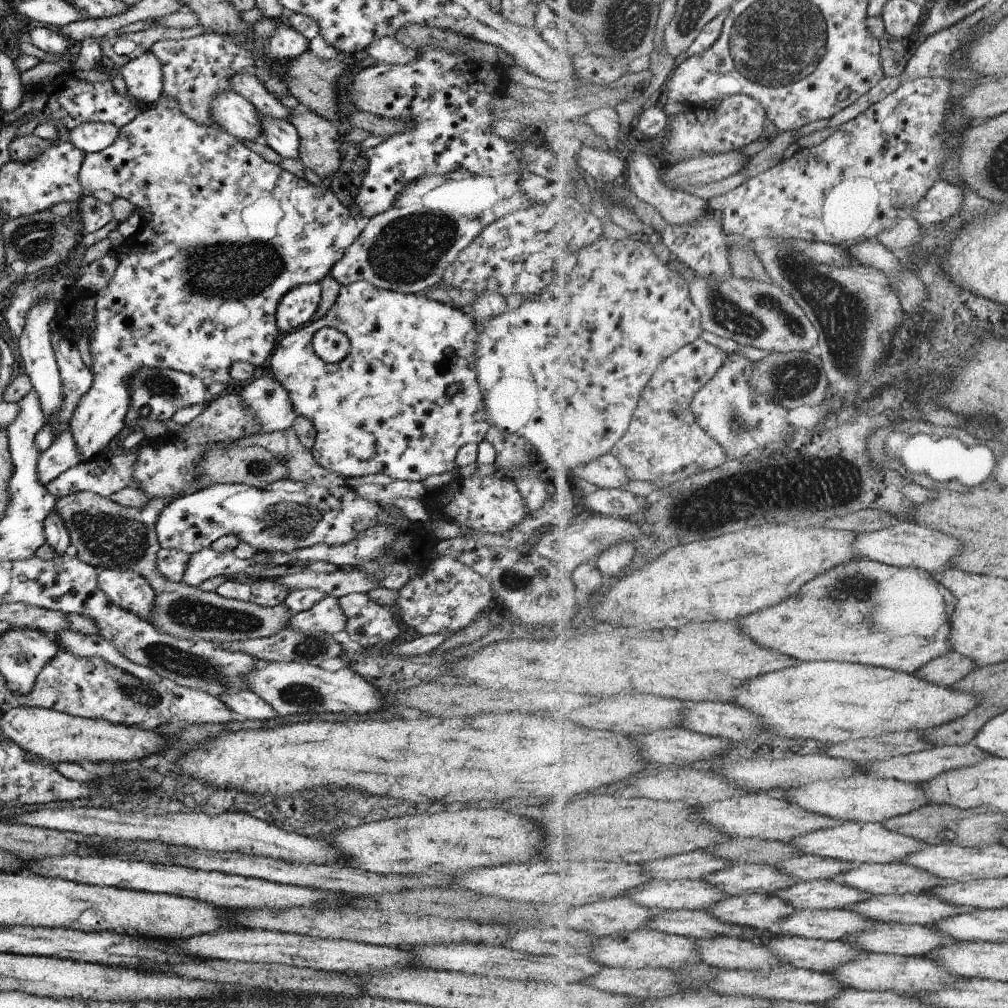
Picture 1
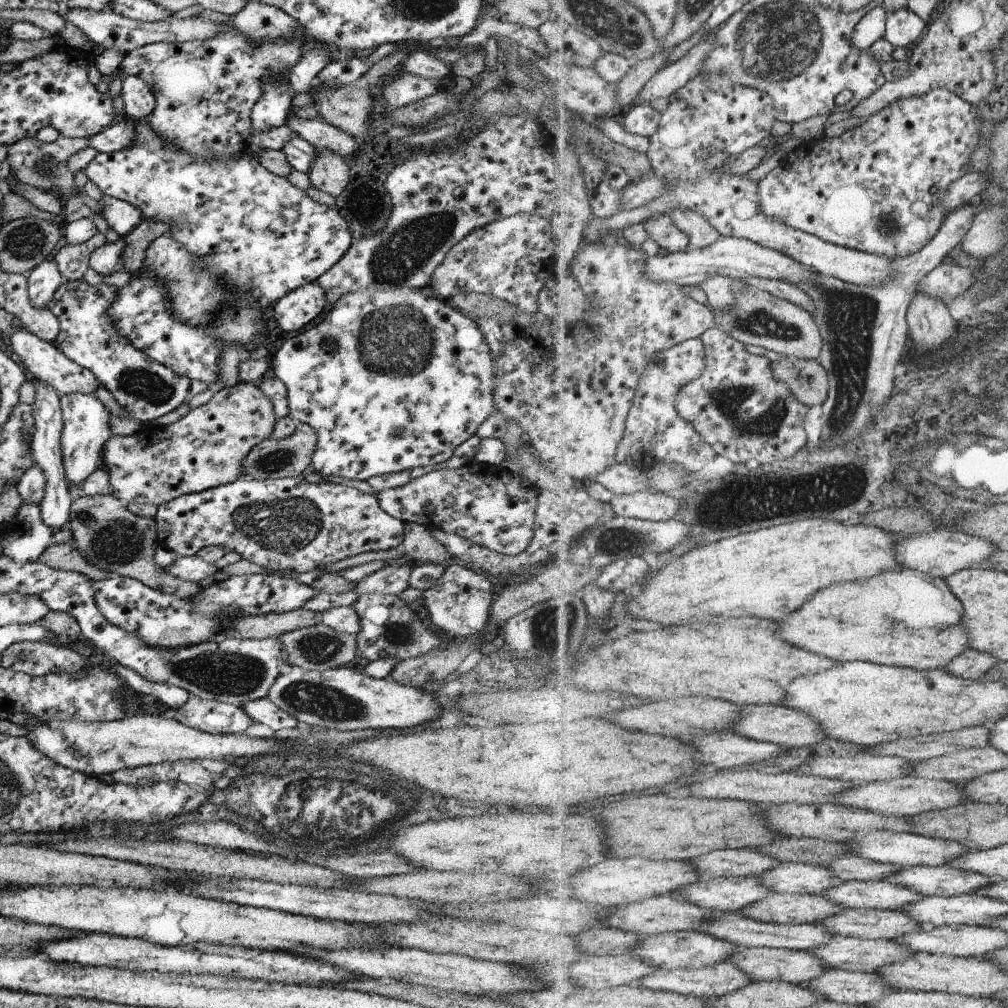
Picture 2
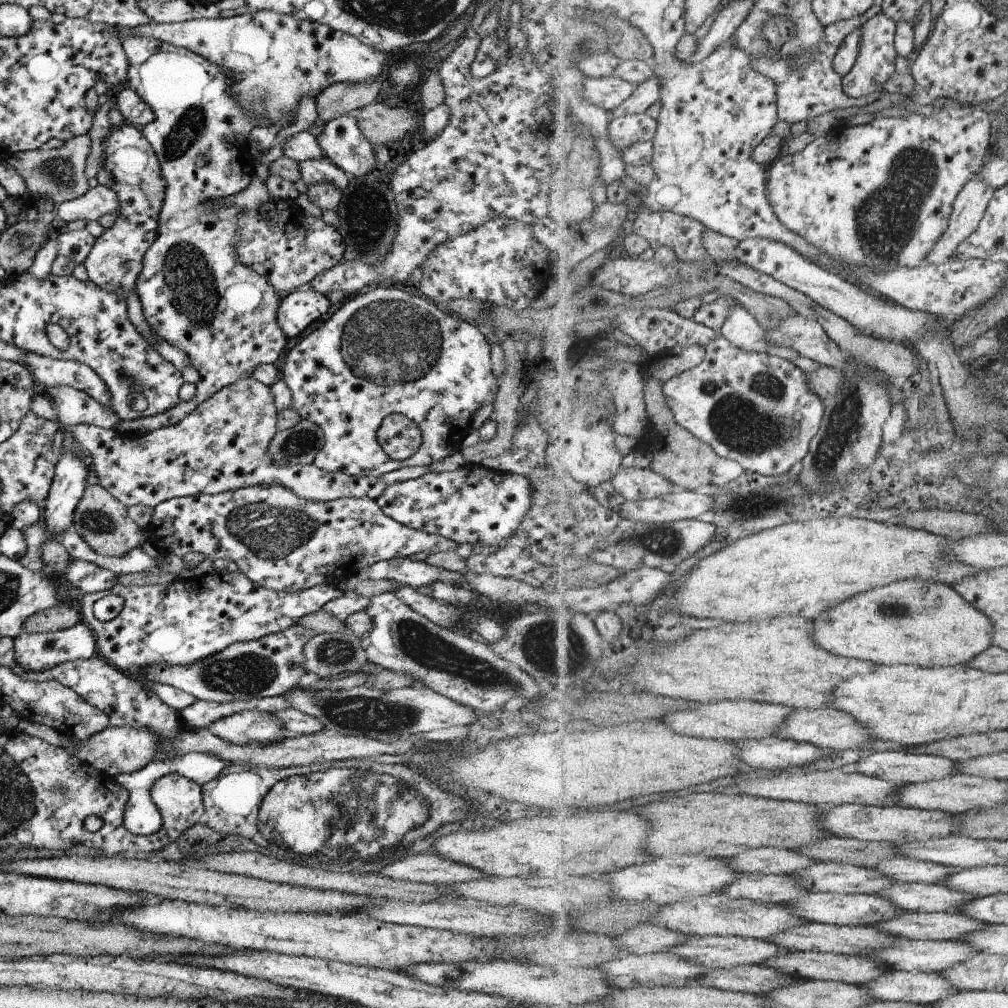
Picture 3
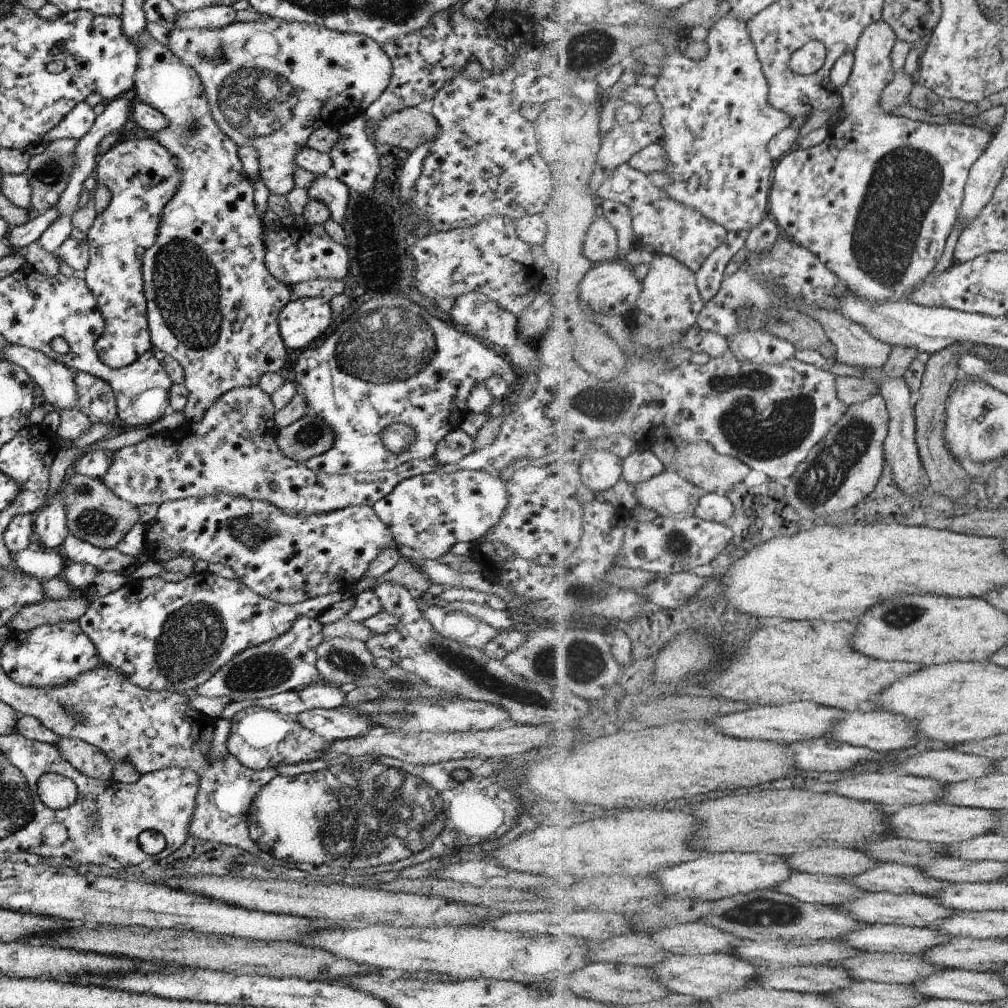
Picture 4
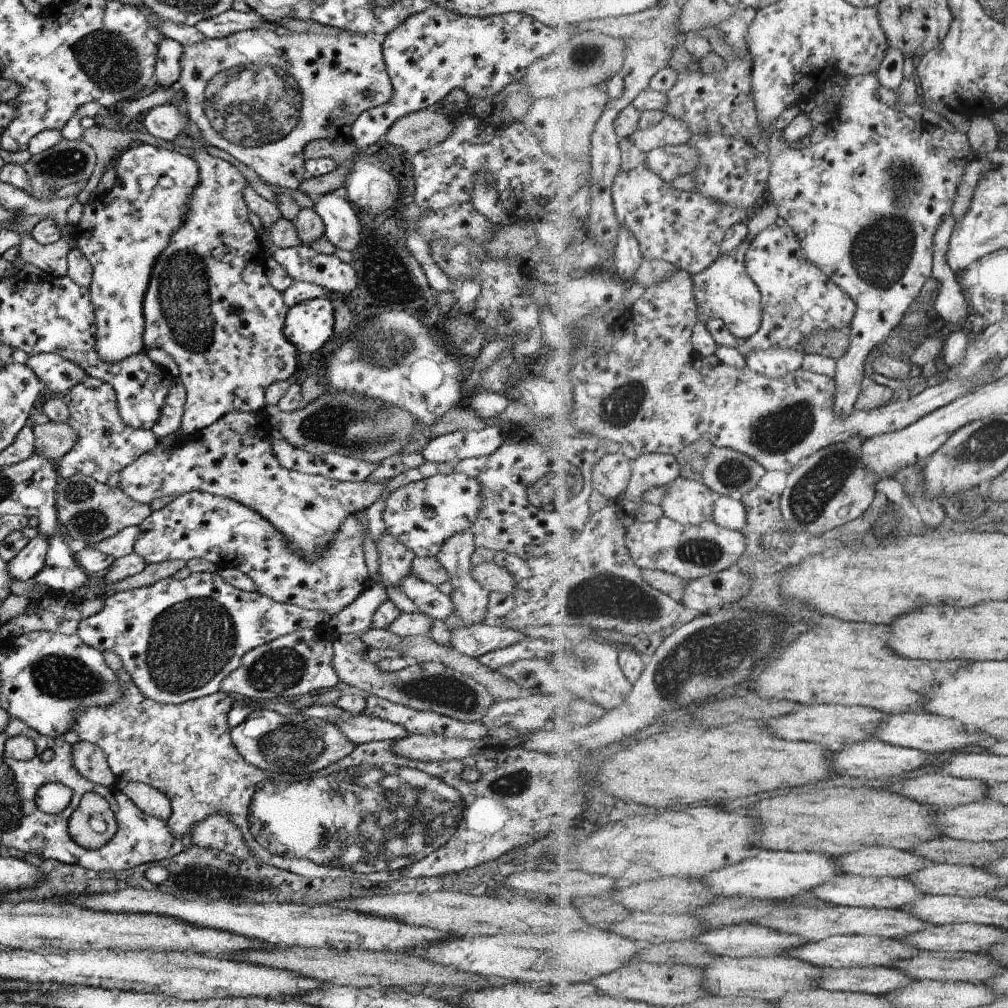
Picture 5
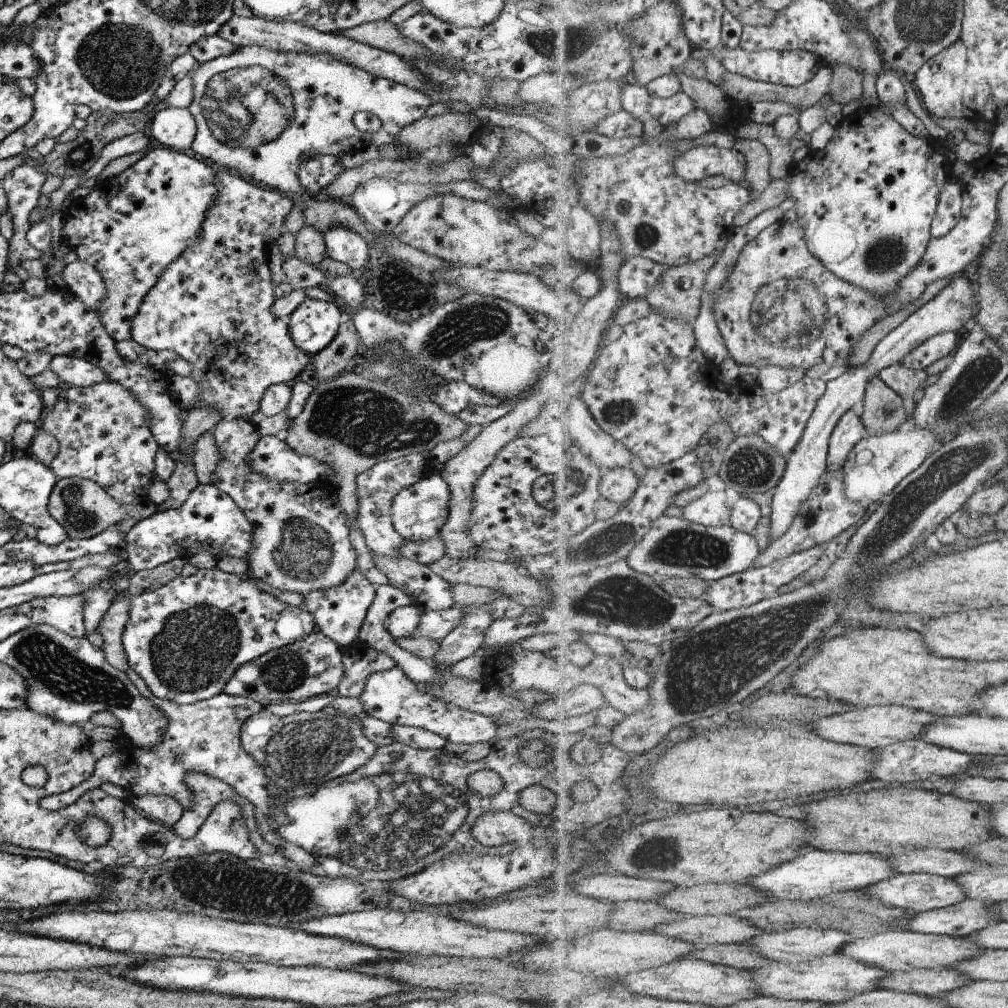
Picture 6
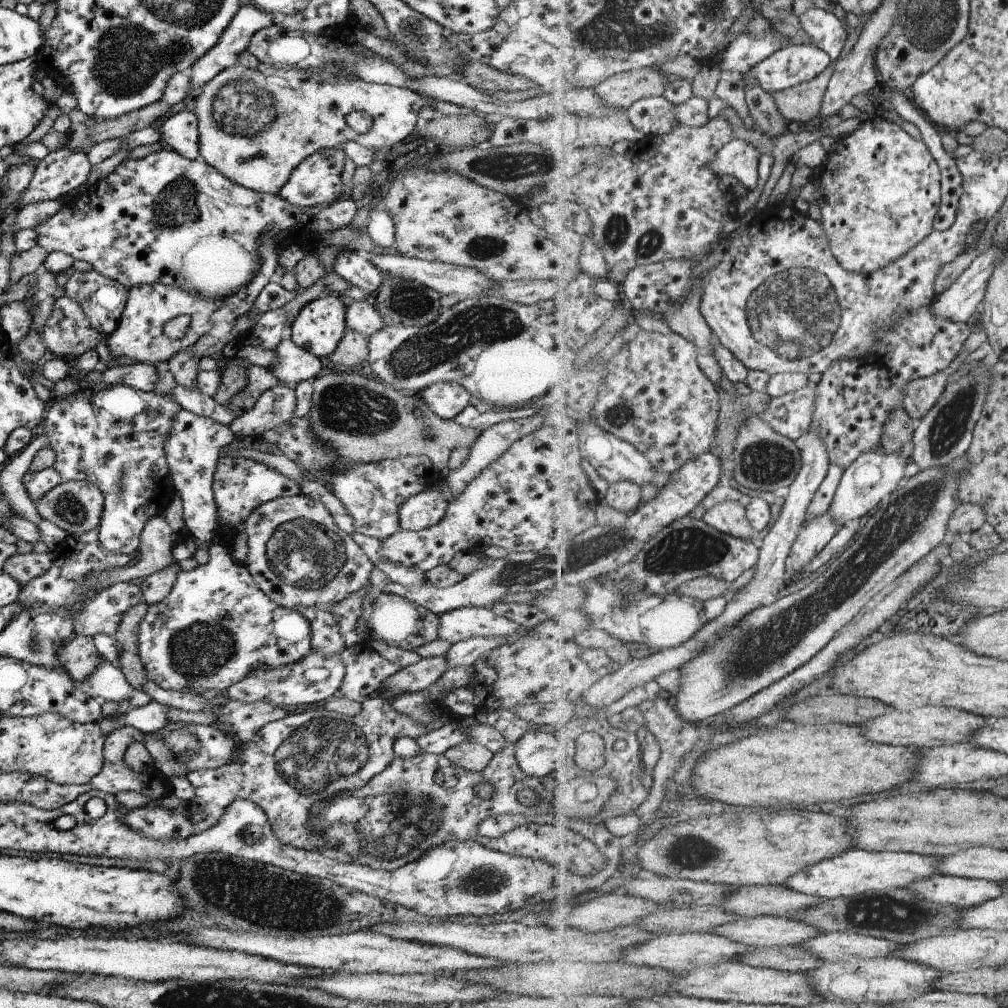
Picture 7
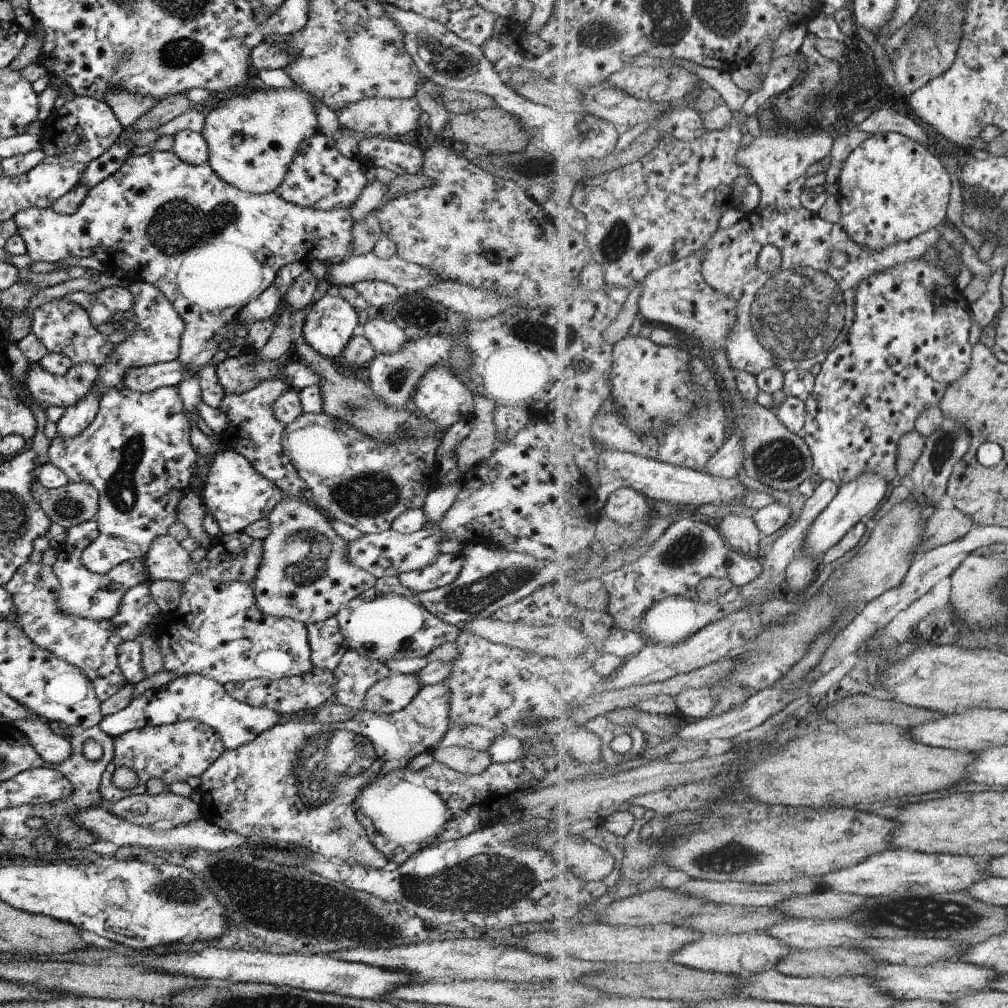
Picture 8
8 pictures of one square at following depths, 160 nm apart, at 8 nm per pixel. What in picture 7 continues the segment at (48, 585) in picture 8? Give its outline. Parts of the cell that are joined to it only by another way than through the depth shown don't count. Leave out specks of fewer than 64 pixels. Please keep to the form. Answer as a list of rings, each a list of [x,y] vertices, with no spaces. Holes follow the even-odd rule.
[[[33,551],[20,555],[15,553],[2,566],[2,572],[9,575],[23,588],[30,580],[40,577],[51,565],[55,556],[52,552],[37,554]],[[71,633],[69,639],[55,645],[58,662],[69,673],[73,681],[78,683],[89,678],[89,675],[102,663],[92,636]]]

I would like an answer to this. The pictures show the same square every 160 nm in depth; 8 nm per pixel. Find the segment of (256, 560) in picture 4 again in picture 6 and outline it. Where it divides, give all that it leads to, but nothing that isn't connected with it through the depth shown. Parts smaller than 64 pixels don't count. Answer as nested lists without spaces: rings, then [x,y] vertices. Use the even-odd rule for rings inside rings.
[[[198,485],[179,508],[164,509],[131,526],[125,537],[124,558],[133,572],[153,569],[175,558],[189,559],[200,552],[209,552],[216,561],[239,558],[249,562],[251,524],[232,499],[215,486]],[[355,568],[339,586],[321,588],[301,595],[304,609],[313,616],[315,629],[333,640],[337,646],[346,649],[349,645],[358,642],[357,632],[361,628],[361,622],[365,618],[369,604],[373,601],[374,590],[375,586],[371,585]]]

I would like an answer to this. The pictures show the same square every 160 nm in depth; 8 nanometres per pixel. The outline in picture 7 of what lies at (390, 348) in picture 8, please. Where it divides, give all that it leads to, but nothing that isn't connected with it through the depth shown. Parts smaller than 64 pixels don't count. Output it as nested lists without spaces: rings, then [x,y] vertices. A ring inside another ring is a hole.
[[[365,300],[352,301],[345,309],[346,328],[368,339],[384,327],[385,318],[379,318],[377,310],[373,310]]]

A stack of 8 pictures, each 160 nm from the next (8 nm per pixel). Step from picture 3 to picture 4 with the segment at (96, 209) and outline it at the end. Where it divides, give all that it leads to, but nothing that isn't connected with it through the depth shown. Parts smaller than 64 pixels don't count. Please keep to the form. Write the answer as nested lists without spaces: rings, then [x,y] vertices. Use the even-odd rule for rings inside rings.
[[[55,207],[48,208],[45,212],[31,215],[24,225],[10,227],[4,238],[5,244],[14,252],[21,253],[22,249],[30,242],[36,242],[39,235],[49,226],[58,212]]]

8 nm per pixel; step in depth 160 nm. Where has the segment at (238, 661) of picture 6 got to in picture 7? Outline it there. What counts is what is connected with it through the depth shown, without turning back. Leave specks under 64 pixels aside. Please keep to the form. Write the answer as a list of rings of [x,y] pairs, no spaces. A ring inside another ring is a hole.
[[[211,543],[208,550],[209,559],[207,563],[198,565],[197,567],[183,571],[179,568],[171,589],[161,602],[154,605],[148,605],[147,612],[143,620],[139,623],[138,630],[138,655],[141,664],[145,669],[146,677],[149,681],[153,681],[157,686],[167,690],[179,691],[181,693],[193,692],[193,694],[201,694],[207,689],[219,691],[223,694],[232,684],[239,682],[249,671],[258,669],[259,667],[267,667],[276,669],[277,667],[287,666],[299,662],[304,656],[312,650],[310,645],[310,624],[309,621],[295,609],[284,609],[278,607],[272,600],[269,600],[265,594],[257,588],[253,582],[251,575],[243,565],[232,562],[230,553],[217,543]]]

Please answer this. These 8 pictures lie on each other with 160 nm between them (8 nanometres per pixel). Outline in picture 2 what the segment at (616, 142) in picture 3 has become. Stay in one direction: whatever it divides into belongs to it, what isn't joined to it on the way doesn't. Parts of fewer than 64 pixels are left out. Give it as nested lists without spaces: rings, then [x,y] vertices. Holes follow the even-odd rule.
[[[647,103],[632,105],[627,114],[619,114],[619,121],[627,132],[649,139],[659,129],[661,118],[662,114]]]

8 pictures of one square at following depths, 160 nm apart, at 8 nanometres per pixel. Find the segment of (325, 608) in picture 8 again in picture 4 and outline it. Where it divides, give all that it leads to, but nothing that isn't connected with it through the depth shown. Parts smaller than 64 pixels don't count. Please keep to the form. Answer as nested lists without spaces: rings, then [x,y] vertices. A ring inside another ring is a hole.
[[[258,386],[239,387],[221,395],[197,422],[184,422],[169,434],[156,433],[147,440],[126,446],[113,452],[112,463],[102,476],[101,482],[115,496],[138,507],[187,497],[204,497],[224,494],[242,496],[246,499],[259,499],[272,504],[278,511],[286,515],[320,515],[350,506],[372,506],[380,498],[388,495],[396,484],[412,476],[433,472],[433,468],[441,466],[433,457],[426,459],[411,458],[397,468],[376,473],[351,473],[344,475],[328,475],[314,473],[306,469],[304,464],[295,462],[279,450],[275,442],[276,424],[273,415],[276,410],[270,396]]]

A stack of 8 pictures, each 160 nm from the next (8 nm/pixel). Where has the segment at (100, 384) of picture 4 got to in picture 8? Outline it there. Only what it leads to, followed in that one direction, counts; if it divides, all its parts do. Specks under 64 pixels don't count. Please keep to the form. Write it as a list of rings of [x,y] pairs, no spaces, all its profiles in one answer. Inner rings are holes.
[[[117,383],[100,396],[97,412],[93,420],[89,423],[89,426],[85,427],[85,430],[82,430],[76,437],[70,439],[59,439],[56,436],[50,440],[48,461],[59,470],[62,470],[67,475],[69,481],[74,483],[81,481],[89,483],[98,492],[98,511],[93,516],[93,520],[96,522],[96,527],[98,528],[98,535],[80,554],[80,561],[89,572],[98,573],[99,575],[105,574],[111,568],[126,560],[147,557],[152,540],[167,535],[168,528],[177,521],[176,506],[180,502],[181,497],[190,488],[190,479],[194,474],[197,458],[195,452],[191,449],[191,443],[189,443],[189,422],[187,422],[187,418],[183,415],[182,400],[177,392],[176,387],[159,387],[148,393],[140,393],[129,390],[123,384]]]

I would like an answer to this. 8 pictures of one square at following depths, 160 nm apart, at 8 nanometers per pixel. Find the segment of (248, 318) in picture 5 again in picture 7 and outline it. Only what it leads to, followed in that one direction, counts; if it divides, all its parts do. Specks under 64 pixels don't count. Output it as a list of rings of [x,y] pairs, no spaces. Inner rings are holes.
[[[274,237],[262,239],[258,255],[260,256],[260,267],[254,277],[247,285],[242,287],[235,294],[224,299],[204,301],[199,299],[194,291],[181,291],[177,285],[162,285],[153,283],[149,287],[135,285],[128,289],[124,309],[118,318],[114,330],[109,333],[106,339],[106,347],[113,358],[127,358],[136,363],[153,364],[157,361],[169,360],[177,351],[182,351],[185,347],[191,347],[195,341],[203,334],[208,334],[209,329],[214,324],[226,322],[233,326],[234,321],[239,316],[247,316],[255,297],[261,288],[269,282],[273,270],[279,264],[276,250],[277,241]],[[187,314],[190,322],[184,336],[179,339],[170,339],[163,333],[163,324],[175,316]],[[284,334],[278,345],[271,350],[277,353],[279,364],[269,370],[281,384],[293,386],[309,378],[314,379],[321,370],[319,359],[295,346],[287,334]]]

